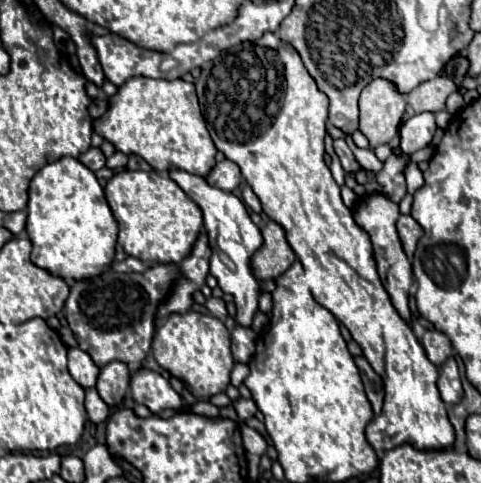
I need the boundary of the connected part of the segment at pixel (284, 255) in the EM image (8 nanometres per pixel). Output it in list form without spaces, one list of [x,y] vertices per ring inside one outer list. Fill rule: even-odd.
[[[269,221],[263,229],[263,245],[251,259],[251,269],[257,279],[277,279],[295,261],[295,253],[289,247],[281,225]]]

